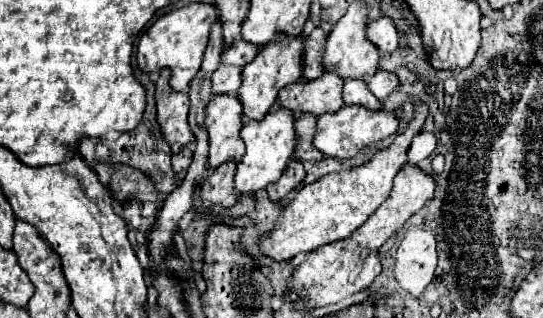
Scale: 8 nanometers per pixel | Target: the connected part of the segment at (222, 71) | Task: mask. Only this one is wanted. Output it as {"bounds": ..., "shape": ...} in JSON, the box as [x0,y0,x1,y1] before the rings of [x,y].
{"bounds":[212,64,242,94],"shape":[[[220,64],[212,76],[214,94],[236,94],[242,82],[242,68]]]}

